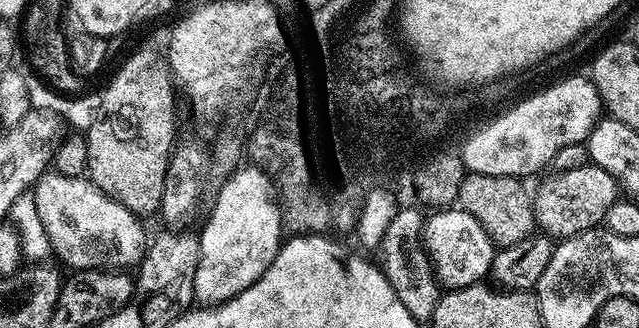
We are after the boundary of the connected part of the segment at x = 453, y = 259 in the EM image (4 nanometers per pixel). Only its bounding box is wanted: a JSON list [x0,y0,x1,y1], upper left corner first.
[421,207,496,290]

